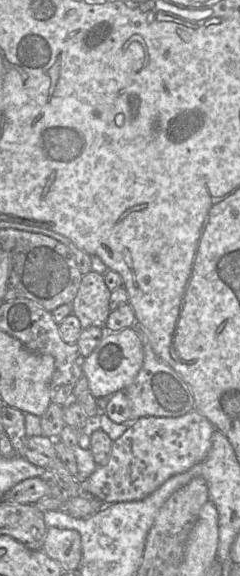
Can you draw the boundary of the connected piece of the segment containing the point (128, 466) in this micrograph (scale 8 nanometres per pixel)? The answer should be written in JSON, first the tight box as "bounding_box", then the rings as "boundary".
{"bounding_box":[79,410,215,504],"boundary":[[[197,410],[179,417],[141,417],[113,441],[106,464],[98,466],[90,477],[79,482],[80,489],[85,496],[105,504],[143,500],[171,477],[202,462],[211,449],[215,430]]]}

